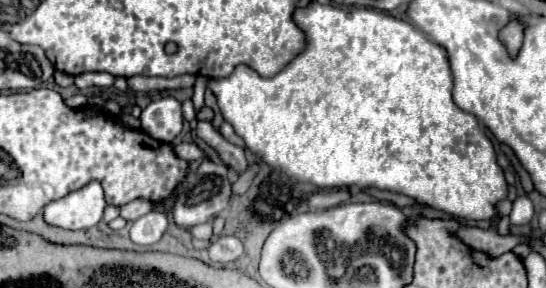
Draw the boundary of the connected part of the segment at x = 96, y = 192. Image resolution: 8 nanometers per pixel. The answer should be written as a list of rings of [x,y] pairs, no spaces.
[[[90,181],[86,187],[68,193],[66,197],[52,201],[44,207],[44,221],[64,229],[90,229],[100,223],[104,211],[104,193],[98,181]]]

